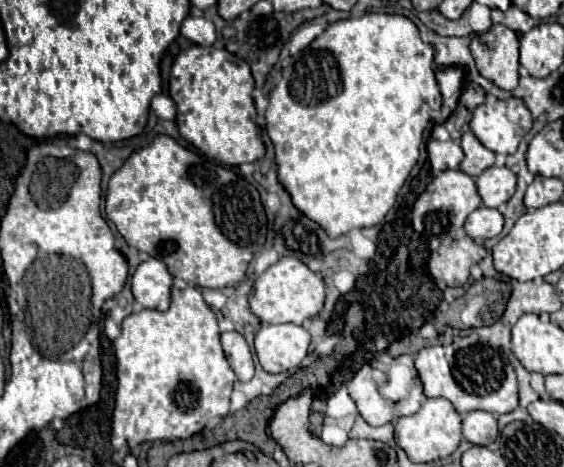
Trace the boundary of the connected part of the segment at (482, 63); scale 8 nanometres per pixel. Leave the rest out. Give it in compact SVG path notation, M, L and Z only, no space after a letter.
M493 24L483 36L471 40L477 70L503 90L513 90L519 80L519 38L501 24Z

